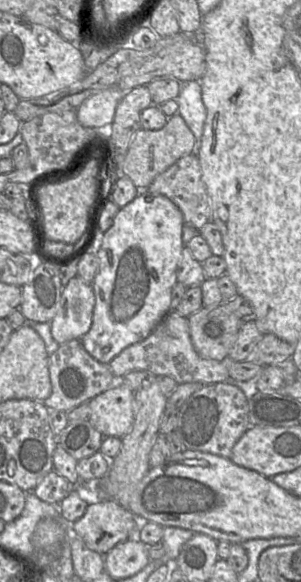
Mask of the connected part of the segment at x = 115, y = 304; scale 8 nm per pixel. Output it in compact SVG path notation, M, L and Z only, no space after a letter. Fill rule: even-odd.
M140 190L138 196L121 208L97 251L99 268L91 283L95 295L90 330L80 339L85 350L98 362L109 364L122 350L146 339L172 310L172 288L177 283L177 267L184 244L181 210L167 197Z

